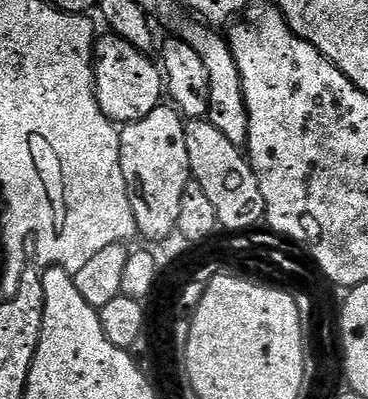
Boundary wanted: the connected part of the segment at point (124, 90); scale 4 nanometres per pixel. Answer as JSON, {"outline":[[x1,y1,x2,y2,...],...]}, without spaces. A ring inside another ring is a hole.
{"outline":[[105,34,97,39,92,54,92,69,98,106,102,114,106,114,106,118,117,126,133,124,136,120,146,118,146,114,161,107,165,99,166,81,161,65,149,53,140,52,122,38]]}

